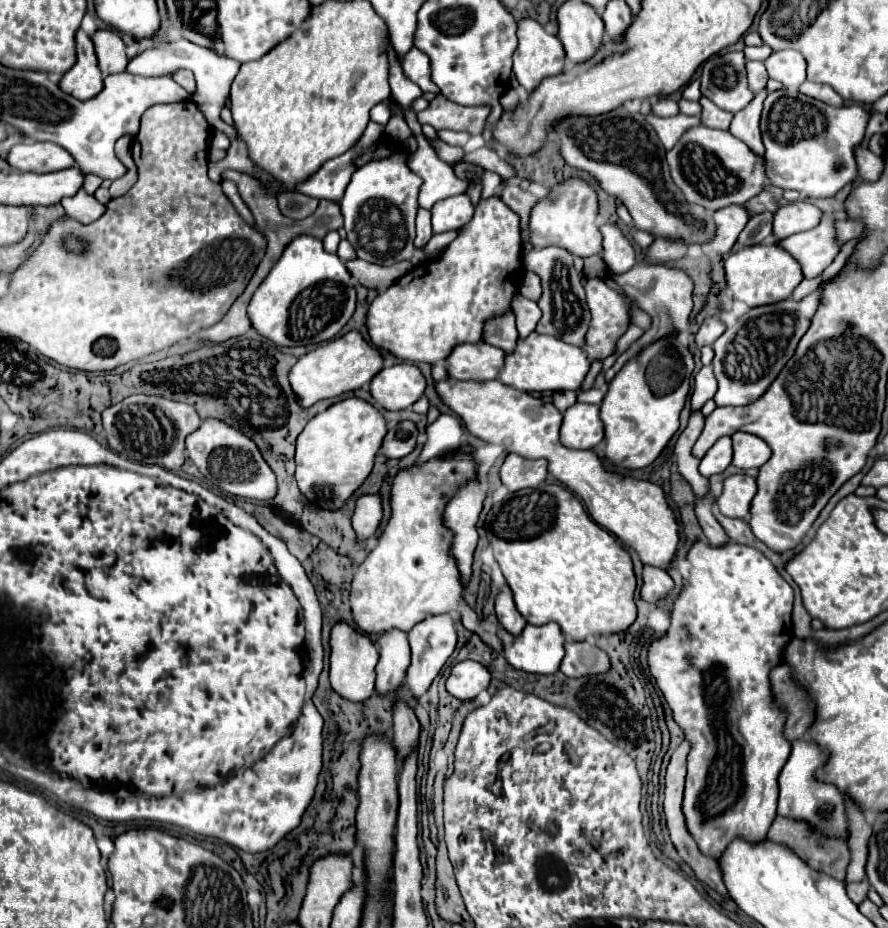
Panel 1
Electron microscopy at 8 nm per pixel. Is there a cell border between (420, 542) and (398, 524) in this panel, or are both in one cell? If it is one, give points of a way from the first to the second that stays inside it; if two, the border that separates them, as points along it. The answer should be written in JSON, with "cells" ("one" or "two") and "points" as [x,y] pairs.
{"cells":"one","points":[[406,538]]}

